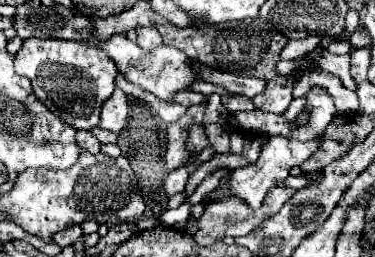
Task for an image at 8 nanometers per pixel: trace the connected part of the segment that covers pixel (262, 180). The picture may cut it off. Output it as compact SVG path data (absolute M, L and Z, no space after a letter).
M270 138L270 142L262 148L260 152L260 158L252 164L252 166L244 166L244 168L236 168L232 174L230 174L230 180L228 180L228 190L232 196L244 200L252 210L258 210L266 192L278 182L278 180L284 180L290 172L292 166L300 166L306 158L312 156L312 152L318 150L316 146L308 146L308 142L288 142L284 138Z

